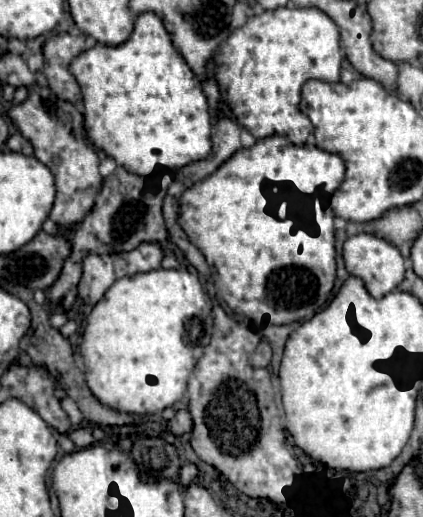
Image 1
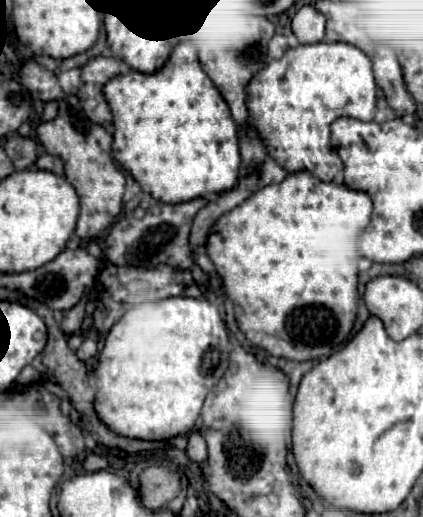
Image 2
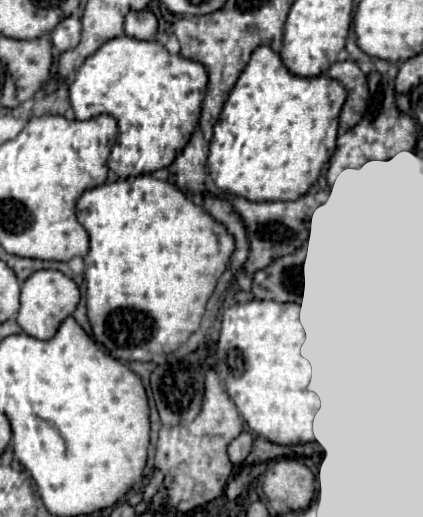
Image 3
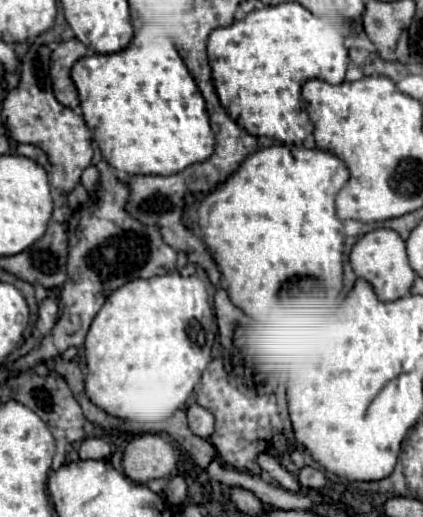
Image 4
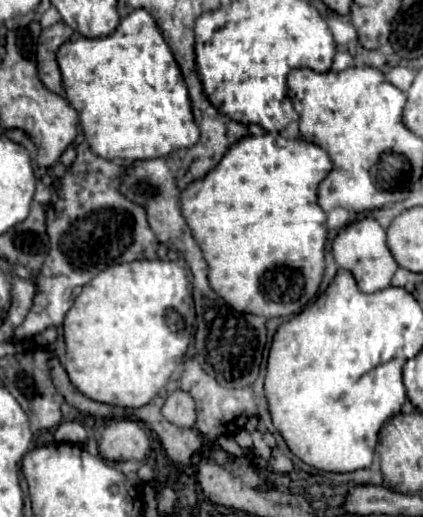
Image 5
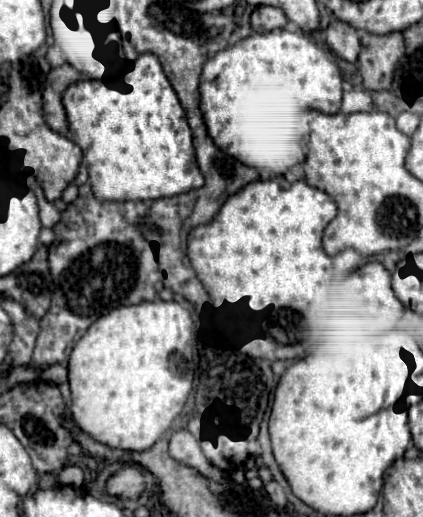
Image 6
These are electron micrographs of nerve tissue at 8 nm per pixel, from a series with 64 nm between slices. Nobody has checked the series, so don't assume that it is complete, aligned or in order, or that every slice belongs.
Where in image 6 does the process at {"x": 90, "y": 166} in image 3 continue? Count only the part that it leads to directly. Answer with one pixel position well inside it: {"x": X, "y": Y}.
{"x": 359, "y": 158}

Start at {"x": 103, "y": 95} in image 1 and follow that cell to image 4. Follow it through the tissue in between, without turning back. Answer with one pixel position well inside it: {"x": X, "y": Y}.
{"x": 149, "y": 119}

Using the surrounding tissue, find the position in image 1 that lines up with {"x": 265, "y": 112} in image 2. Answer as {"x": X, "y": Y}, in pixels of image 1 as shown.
{"x": 233, "y": 80}

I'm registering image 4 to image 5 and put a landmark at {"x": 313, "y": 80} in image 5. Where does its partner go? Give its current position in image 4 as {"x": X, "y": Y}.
{"x": 328, "y": 91}

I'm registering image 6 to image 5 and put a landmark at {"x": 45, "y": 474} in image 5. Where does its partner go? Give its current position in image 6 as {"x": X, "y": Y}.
{"x": 48, "y": 514}

